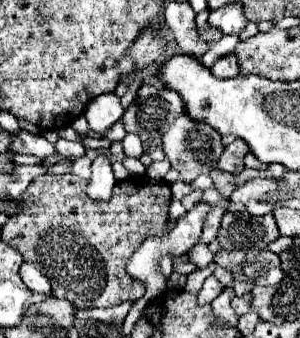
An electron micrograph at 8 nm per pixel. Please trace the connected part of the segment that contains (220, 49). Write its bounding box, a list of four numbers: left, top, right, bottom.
[202,35,240,67]

